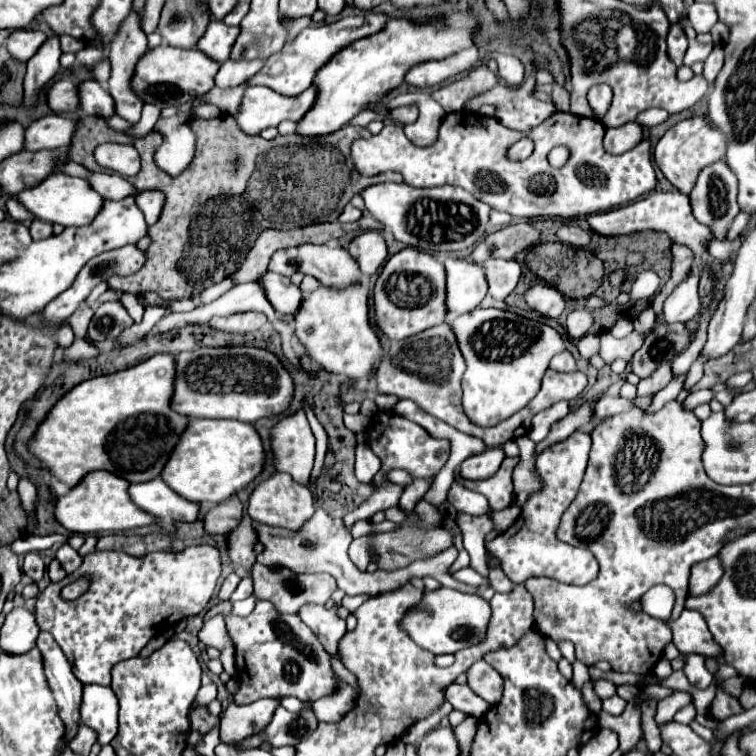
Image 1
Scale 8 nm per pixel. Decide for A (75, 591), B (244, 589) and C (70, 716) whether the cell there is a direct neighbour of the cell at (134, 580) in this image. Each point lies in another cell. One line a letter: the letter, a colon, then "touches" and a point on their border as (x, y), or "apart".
A: touches (72, 581)
B: apart
C: touches (63, 654)

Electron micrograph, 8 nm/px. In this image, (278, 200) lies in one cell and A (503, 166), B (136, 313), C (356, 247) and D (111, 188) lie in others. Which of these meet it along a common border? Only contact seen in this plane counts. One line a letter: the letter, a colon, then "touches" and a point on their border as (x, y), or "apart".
A: touches (374, 174)
B: touches (132, 293)
C: apart
D: touches (131, 184)

